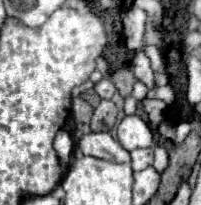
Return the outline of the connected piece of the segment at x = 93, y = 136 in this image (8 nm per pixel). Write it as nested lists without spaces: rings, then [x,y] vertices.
[[[90,132],[76,142],[78,150],[86,156],[110,160],[110,162],[130,162],[130,154],[112,138],[109,132]]]

